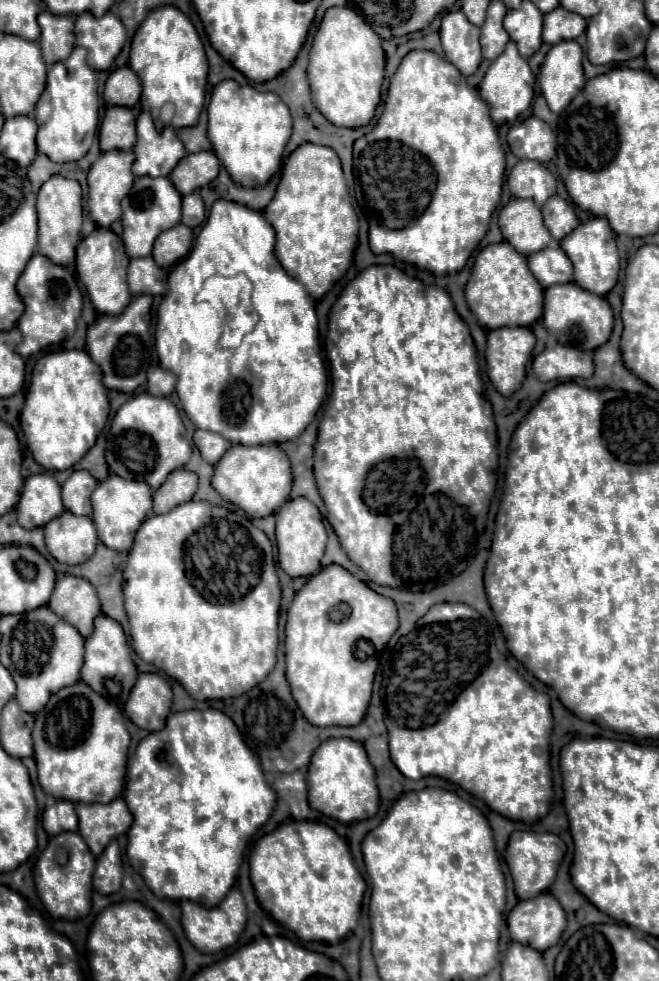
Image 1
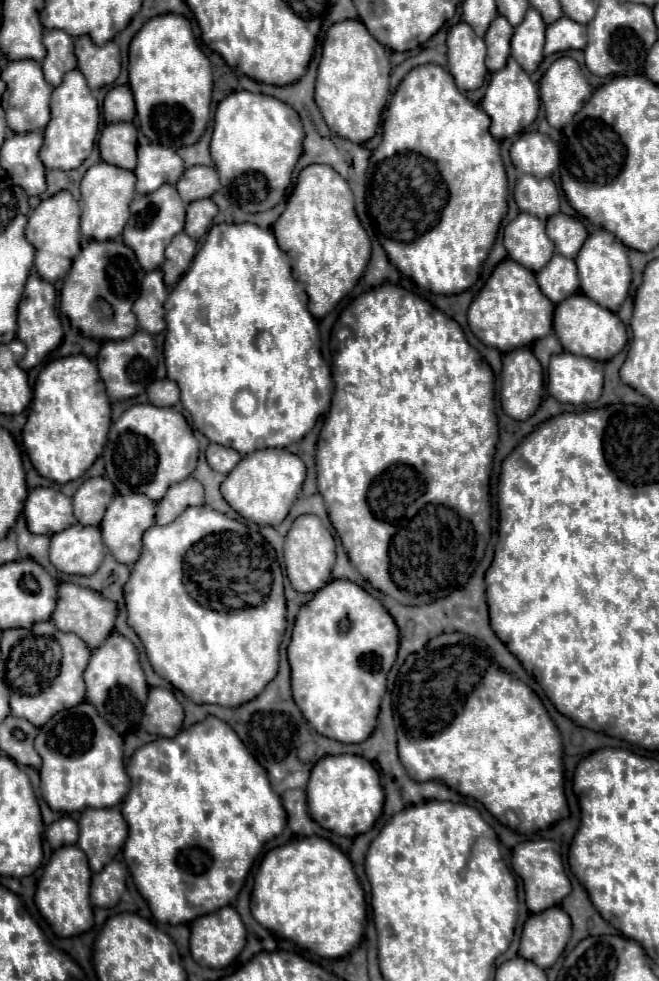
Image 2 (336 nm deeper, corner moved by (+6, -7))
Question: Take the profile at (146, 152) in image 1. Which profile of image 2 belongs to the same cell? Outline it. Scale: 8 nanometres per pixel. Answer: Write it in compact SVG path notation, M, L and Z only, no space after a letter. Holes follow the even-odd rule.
M144 144L138 148L138 166L134 170L138 182L136 192L154 192L162 184L176 184L178 176L184 172L184 162L180 156L160 144Z

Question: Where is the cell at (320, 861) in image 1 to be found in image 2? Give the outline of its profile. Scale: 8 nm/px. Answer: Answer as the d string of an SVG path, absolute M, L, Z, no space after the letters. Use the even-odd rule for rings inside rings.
M304 836L304 838L294 838L288 844L266 852L254 876L250 912L272 934L288 938L322 958L342 958L362 938L366 904L364 904L364 892L358 884L350 858L338 846L334 846L332 842L320 836Z

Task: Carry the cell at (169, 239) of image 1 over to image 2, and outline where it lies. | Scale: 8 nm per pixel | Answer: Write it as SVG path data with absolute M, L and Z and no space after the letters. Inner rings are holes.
M180 232L172 238L170 246L166 248L166 260L162 264L166 286L174 286L178 282L178 278L190 266L194 252L196 252L196 242L190 236L186 236L184 232Z

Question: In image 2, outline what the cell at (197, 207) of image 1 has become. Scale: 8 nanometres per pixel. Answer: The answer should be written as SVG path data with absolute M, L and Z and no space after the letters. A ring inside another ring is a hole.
M210 198L190 202L188 210L186 210L186 228L184 228L184 232L190 238L198 240L202 234L208 232L216 212L218 212L218 208L216 208L216 204Z

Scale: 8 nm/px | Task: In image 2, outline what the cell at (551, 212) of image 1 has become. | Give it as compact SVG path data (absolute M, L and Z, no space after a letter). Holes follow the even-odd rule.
M566 214L550 216L546 224L546 232L550 240L556 244L556 252L566 258L574 258L578 254L578 248L582 248L588 236L584 224Z

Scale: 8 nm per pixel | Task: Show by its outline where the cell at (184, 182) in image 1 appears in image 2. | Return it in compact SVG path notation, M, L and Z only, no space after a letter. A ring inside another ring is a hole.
M190 166L176 182L176 190L186 204L210 198L218 188L218 172L212 166Z

